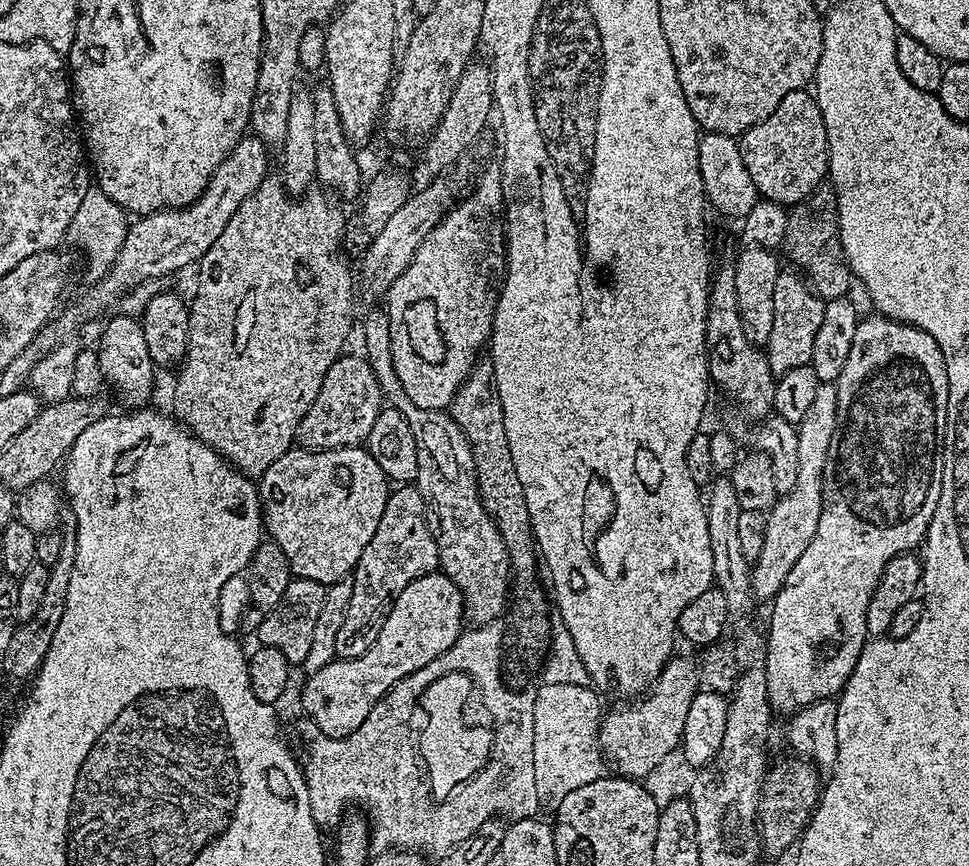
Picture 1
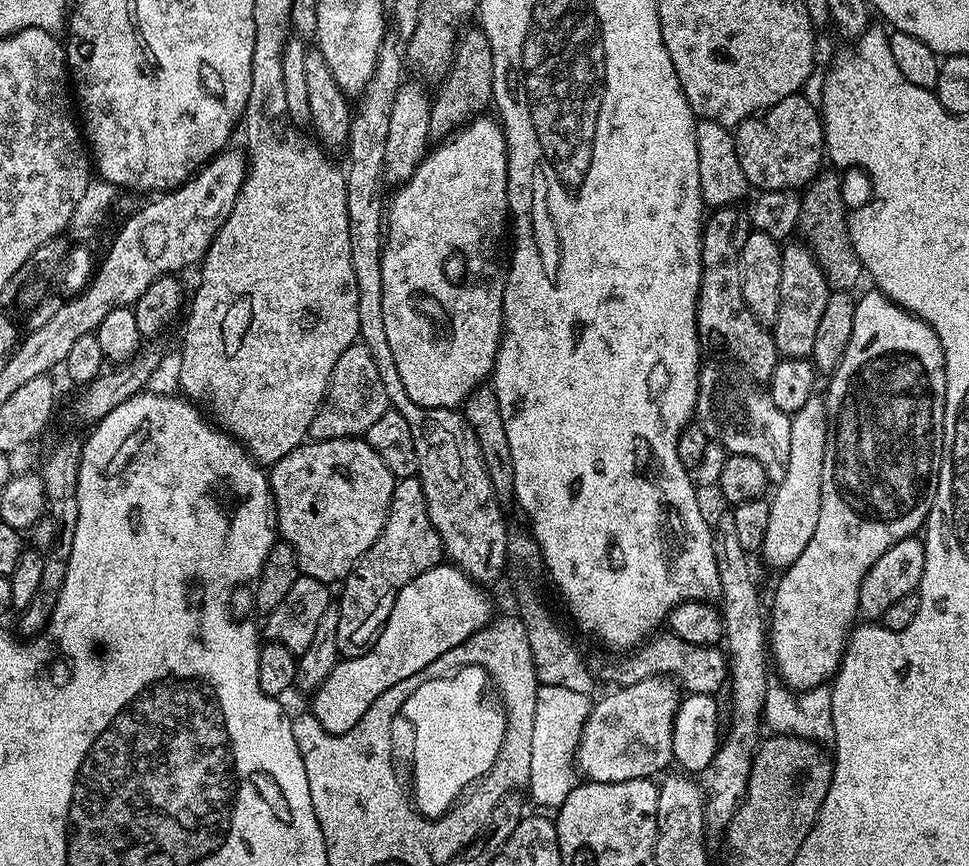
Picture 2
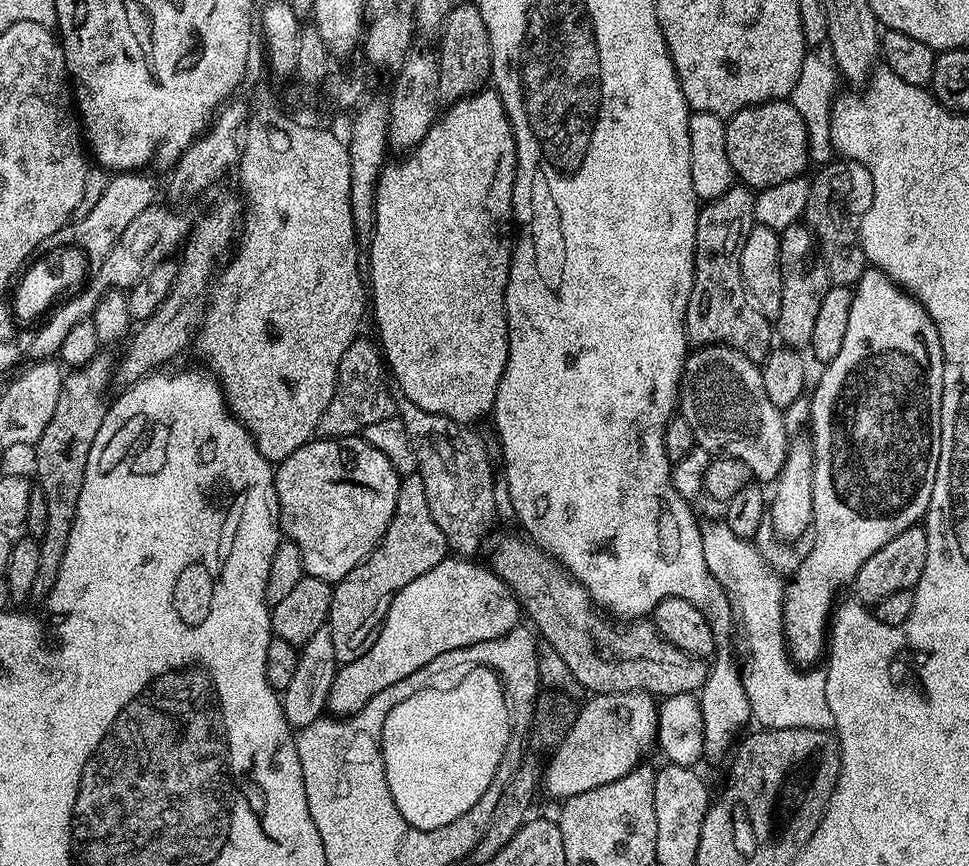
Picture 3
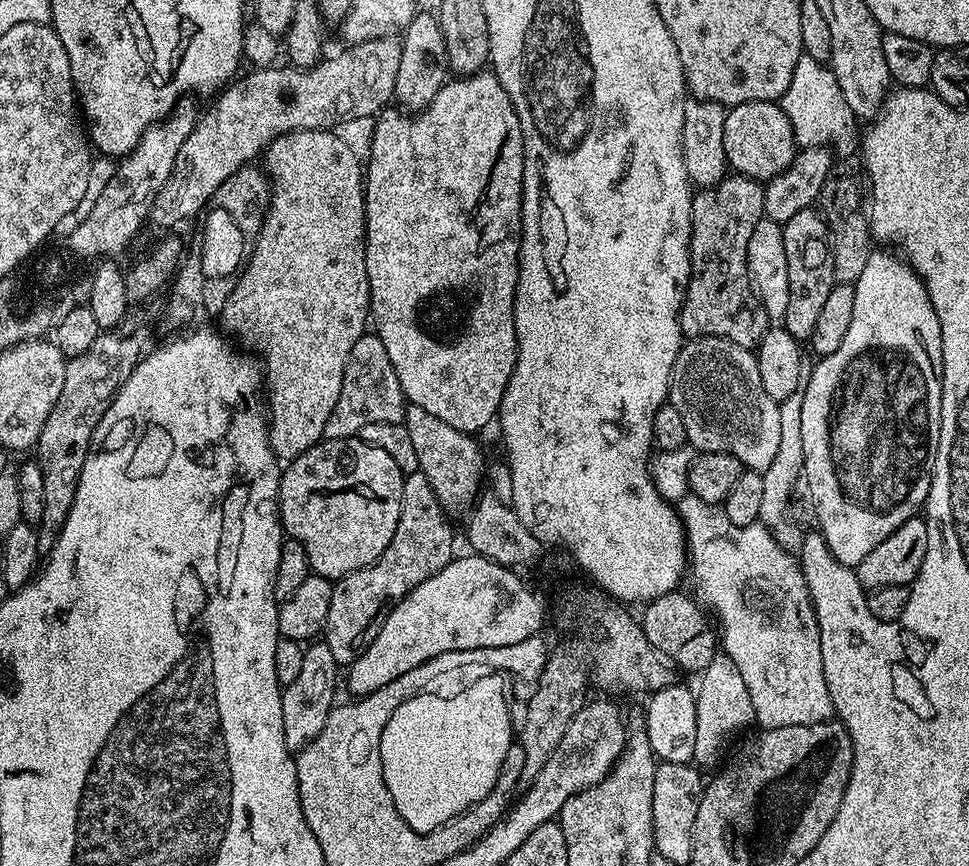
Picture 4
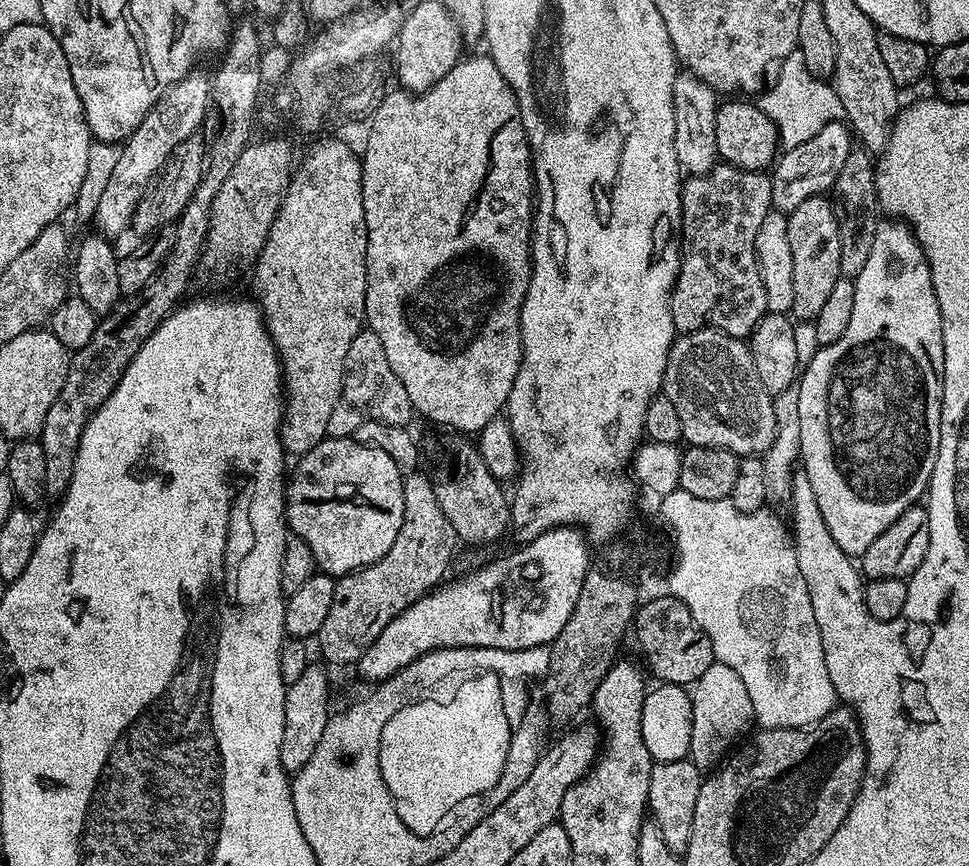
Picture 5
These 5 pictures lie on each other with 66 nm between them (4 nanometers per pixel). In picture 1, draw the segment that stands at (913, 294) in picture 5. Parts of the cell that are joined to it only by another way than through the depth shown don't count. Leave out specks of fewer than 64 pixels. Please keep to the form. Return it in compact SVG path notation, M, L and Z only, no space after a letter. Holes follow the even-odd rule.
M879 314L865 315L860 321L858 330L854 330L854 346L850 346L850 354L846 358L846 366L842 366L842 374L836 379L838 394L838 422L834 430L834 438L830 442L830 454L826 458L824 471L824 493L822 494L822 514L818 518L818 530L814 530L814 539L802 558L794 562L794 570L790 570L782 590L771 601L772 617L768 620L766 643L768 657L764 673L766 674L766 690L768 701L777 713L791 714L810 706L819 700L830 700L839 697L846 686L854 666L858 662L858 654L864 649L870 634L866 630L866 606L882 578L882 570L886 570L886 562L903 552L919 549L928 535L928 527L934 518L934 510L938 506L938 498L942 494L942 470L944 469L944 427L946 426L946 406L948 405L948 375L946 362L938 342L930 338L922 330L909 324L901 324L888 316Z

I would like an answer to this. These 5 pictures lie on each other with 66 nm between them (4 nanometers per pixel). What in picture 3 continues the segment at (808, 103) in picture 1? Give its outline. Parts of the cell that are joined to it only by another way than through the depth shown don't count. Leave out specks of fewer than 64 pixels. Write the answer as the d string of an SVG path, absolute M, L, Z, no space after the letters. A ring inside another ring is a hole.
M787 99L743 108L738 114L727 117L724 129L726 158L730 158L730 166L741 185L759 190L805 175L804 167L810 164L806 122L802 122L802 114L798 114Z

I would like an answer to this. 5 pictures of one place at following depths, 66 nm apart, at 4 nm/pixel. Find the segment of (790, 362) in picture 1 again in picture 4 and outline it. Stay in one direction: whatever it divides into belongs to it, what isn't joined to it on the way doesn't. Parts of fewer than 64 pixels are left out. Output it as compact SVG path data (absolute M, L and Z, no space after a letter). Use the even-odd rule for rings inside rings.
M815 207L798 210L798 214L782 226L782 242L786 242L786 267L790 273L790 303L786 306L782 326L795 340L808 342L814 334L814 326L826 298L833 284L837 283L828 239L828 222Z

